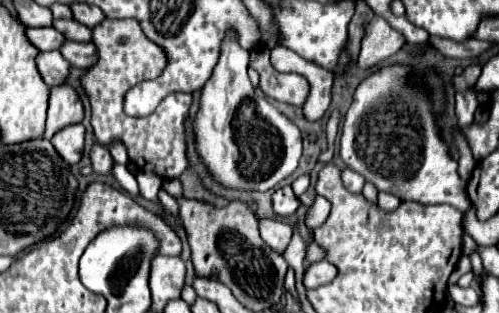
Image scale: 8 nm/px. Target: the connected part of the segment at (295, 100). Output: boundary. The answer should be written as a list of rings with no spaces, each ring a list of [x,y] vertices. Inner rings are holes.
[[[257,49],[251,51],[251,63],[253,69],[261,75],[259,89],[277,101],[301,107],[309,95],[309,83],[305,77],[297,73],[279,73],[271,67],[269,61],[269,49]]]

